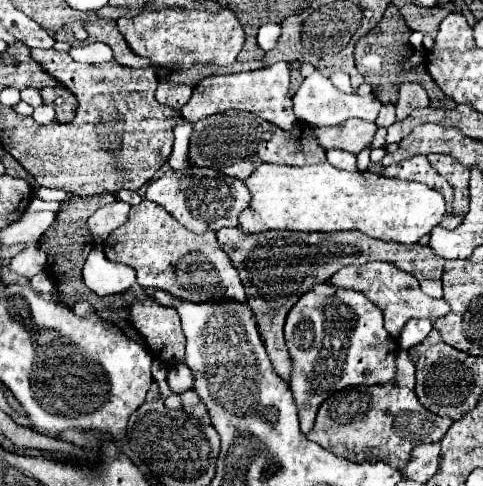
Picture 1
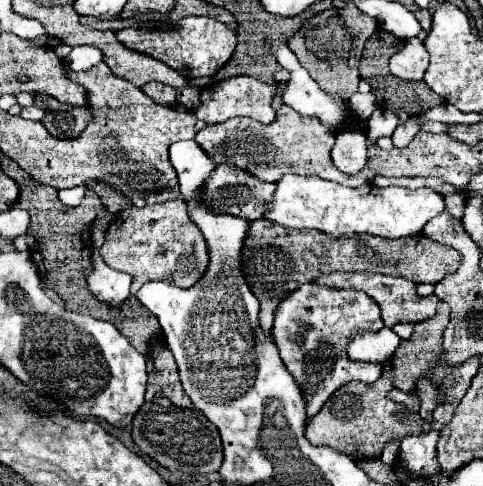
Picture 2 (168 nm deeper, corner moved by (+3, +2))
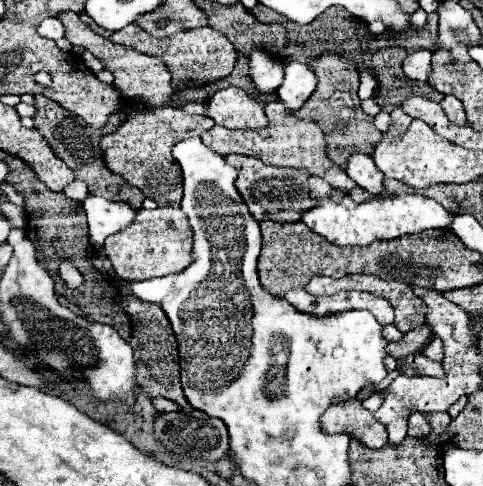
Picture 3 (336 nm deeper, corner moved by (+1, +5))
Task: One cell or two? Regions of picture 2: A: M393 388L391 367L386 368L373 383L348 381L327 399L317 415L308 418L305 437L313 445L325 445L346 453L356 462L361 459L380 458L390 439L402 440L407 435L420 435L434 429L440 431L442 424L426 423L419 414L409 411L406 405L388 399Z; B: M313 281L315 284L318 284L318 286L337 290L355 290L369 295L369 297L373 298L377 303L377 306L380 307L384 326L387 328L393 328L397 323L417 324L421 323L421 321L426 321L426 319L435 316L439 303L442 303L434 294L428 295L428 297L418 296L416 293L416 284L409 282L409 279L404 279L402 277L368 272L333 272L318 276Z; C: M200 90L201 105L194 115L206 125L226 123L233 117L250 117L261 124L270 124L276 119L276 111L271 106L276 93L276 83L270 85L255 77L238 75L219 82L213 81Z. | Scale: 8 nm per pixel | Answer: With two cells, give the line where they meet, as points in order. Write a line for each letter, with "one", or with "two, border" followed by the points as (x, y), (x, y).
A: one
B: one
C: one

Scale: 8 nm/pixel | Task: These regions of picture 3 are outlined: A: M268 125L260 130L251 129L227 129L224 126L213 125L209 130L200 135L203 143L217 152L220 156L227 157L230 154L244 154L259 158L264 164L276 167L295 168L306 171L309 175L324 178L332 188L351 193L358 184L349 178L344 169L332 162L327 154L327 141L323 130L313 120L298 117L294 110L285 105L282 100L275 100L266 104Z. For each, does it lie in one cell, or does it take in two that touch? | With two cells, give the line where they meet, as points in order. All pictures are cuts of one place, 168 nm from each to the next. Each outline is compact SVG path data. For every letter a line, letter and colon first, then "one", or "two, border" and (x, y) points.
A: one

